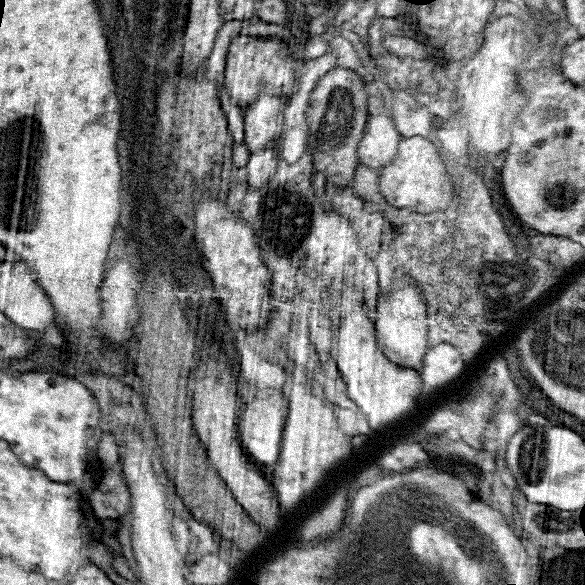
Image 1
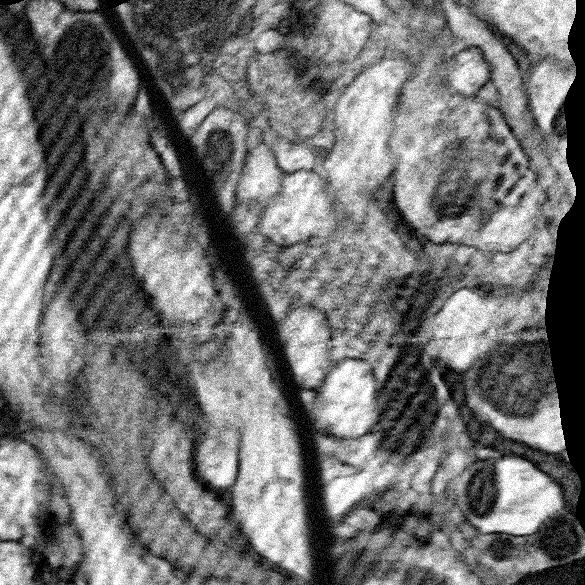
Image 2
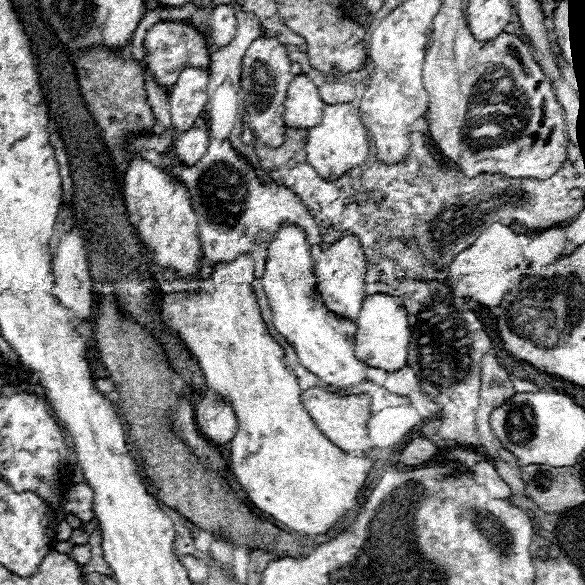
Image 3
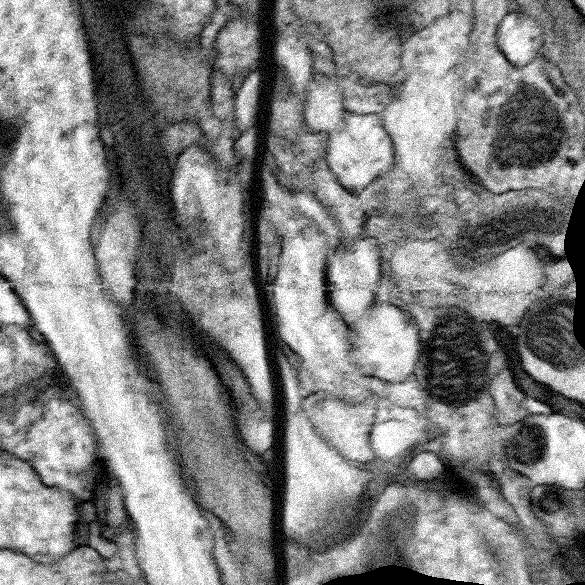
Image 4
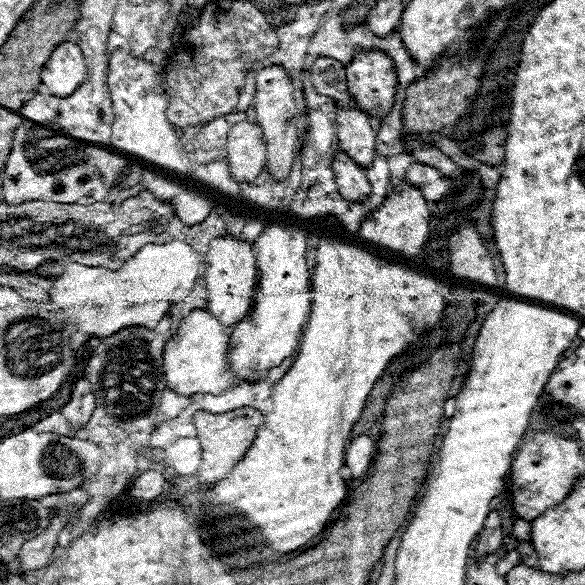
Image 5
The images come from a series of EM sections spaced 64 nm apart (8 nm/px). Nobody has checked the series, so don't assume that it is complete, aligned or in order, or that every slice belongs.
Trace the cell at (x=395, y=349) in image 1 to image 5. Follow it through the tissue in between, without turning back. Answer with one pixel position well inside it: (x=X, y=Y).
(x=232, y=276)

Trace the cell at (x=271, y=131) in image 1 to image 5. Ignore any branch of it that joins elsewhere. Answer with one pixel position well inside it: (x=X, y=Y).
(x=354, y=132)

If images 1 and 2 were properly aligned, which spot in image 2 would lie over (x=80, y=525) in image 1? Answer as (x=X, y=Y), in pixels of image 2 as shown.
(x=36, y=578)

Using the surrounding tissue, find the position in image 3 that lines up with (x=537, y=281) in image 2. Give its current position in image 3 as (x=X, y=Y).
(x=570, y=213)

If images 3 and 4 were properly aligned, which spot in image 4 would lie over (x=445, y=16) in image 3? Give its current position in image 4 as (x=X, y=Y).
(x=478, y=34)

